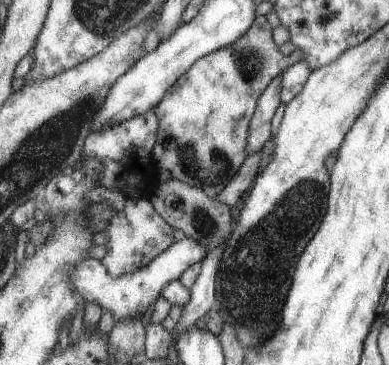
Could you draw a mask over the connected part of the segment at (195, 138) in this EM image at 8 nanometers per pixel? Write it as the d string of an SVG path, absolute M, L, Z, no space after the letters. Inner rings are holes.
M258 16L246 34L242 34L234 43L198 58L182 74L181 79L174 82L158 105L154 106L158 132L153 146L153 158L157 169L167 170L172 179L200 188L209 197L218 194L244 164L254 104L257 104L261 94L279 73L299 61L298 50L294 50L289 56L282 56L278 52L276 44L270 38L270 24L265 16Z

